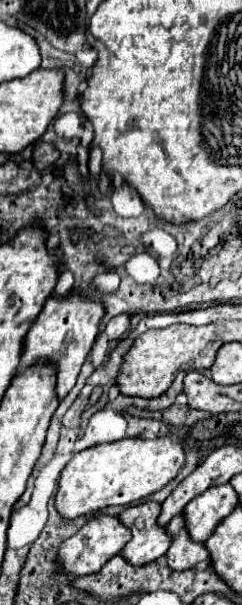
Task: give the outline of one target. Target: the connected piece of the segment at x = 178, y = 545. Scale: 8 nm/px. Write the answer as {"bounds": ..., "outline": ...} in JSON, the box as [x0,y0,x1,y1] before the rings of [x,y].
{"bounds":[166,514,210,570],"outline":[[[182,514],[172,518],[172,522],[166,528],[174,538],[170,550],[166,552],[166,562],[172,570],[210,566],[210,558],[208,558],[208,550],[204,550],[204,542],[192,542],[192,538],[188,538],[186,520]]]}

